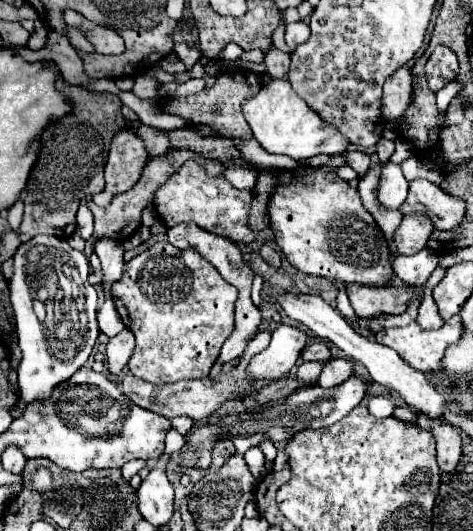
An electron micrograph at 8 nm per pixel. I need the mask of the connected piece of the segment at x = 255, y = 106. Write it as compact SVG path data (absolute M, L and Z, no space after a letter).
M270 80L258 94L242 102L242 112L252 128L254 138L270 154L284 154L294 160L308 160L316 154L338 154L350 148L348 140L332 126L326 126L320 116L294 94L288 80Z

